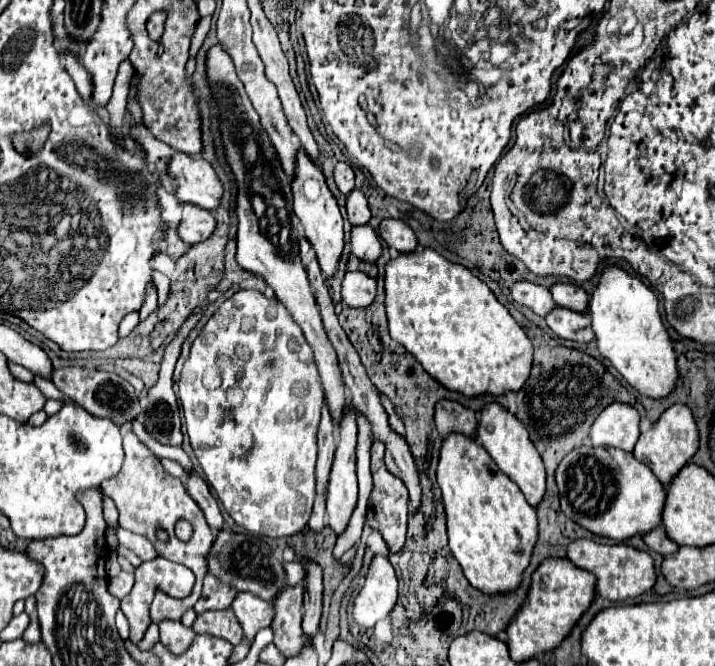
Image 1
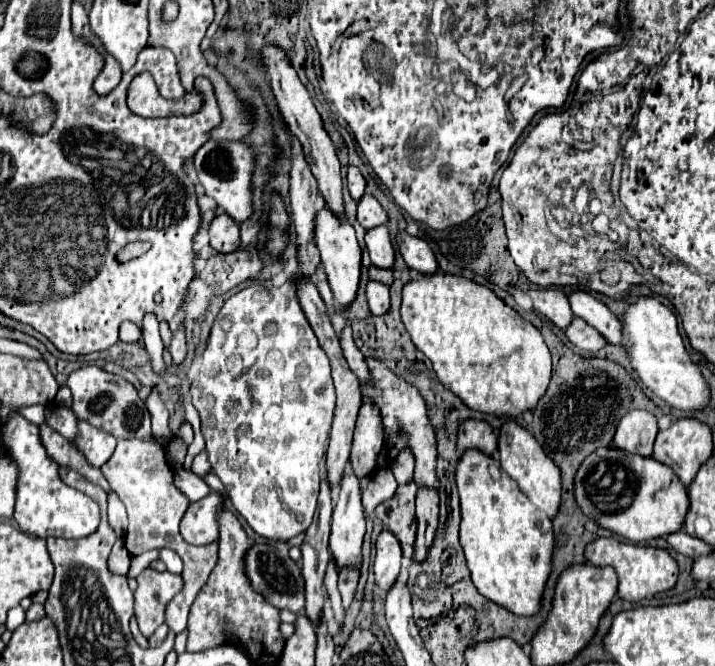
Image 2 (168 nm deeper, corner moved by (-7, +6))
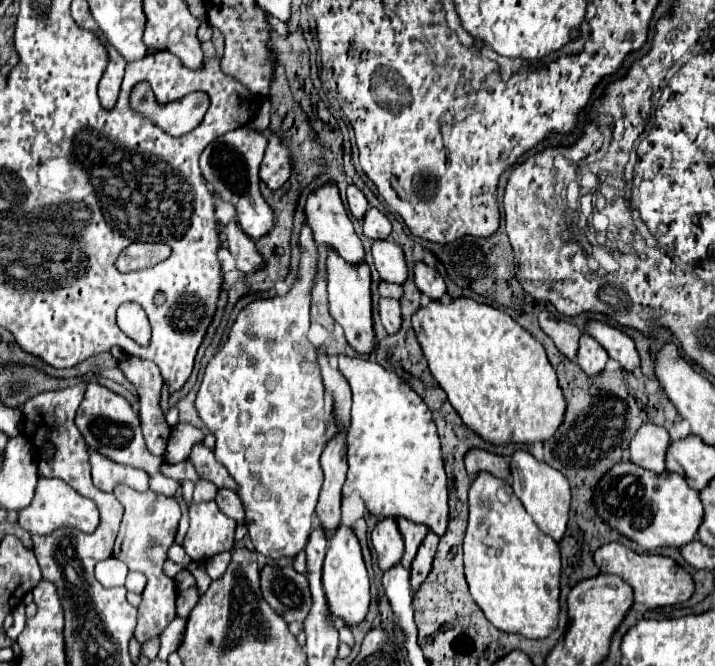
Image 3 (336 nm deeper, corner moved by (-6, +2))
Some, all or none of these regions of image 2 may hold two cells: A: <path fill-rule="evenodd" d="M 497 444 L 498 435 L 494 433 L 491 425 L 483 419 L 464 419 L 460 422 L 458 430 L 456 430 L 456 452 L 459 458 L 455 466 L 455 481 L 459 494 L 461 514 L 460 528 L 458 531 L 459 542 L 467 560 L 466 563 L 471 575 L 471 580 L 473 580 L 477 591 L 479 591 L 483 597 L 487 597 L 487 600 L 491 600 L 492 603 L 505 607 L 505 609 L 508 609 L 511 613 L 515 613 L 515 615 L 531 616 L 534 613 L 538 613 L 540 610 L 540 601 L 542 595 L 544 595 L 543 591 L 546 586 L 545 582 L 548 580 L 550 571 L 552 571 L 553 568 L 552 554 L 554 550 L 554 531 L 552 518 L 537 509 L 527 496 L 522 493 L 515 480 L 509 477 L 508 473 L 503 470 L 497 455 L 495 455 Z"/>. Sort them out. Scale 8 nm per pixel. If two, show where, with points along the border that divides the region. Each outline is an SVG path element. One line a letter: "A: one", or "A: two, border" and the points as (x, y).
A: two, border (494, 455), (486, 454), (478, 448), (469, 448), (459, 457)

